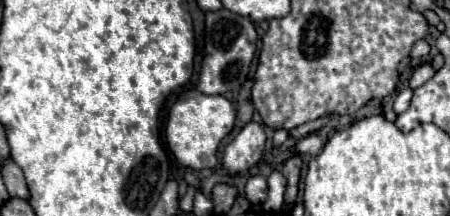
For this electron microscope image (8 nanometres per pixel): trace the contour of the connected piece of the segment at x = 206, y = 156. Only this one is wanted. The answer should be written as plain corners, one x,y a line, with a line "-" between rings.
188,90
184,98
172,104
166,122
166,142
176,160
188,168
202,170
214,168
218,158
218,144
220,140
232,130
236,112
232,104
224,96
206,96
198,90

